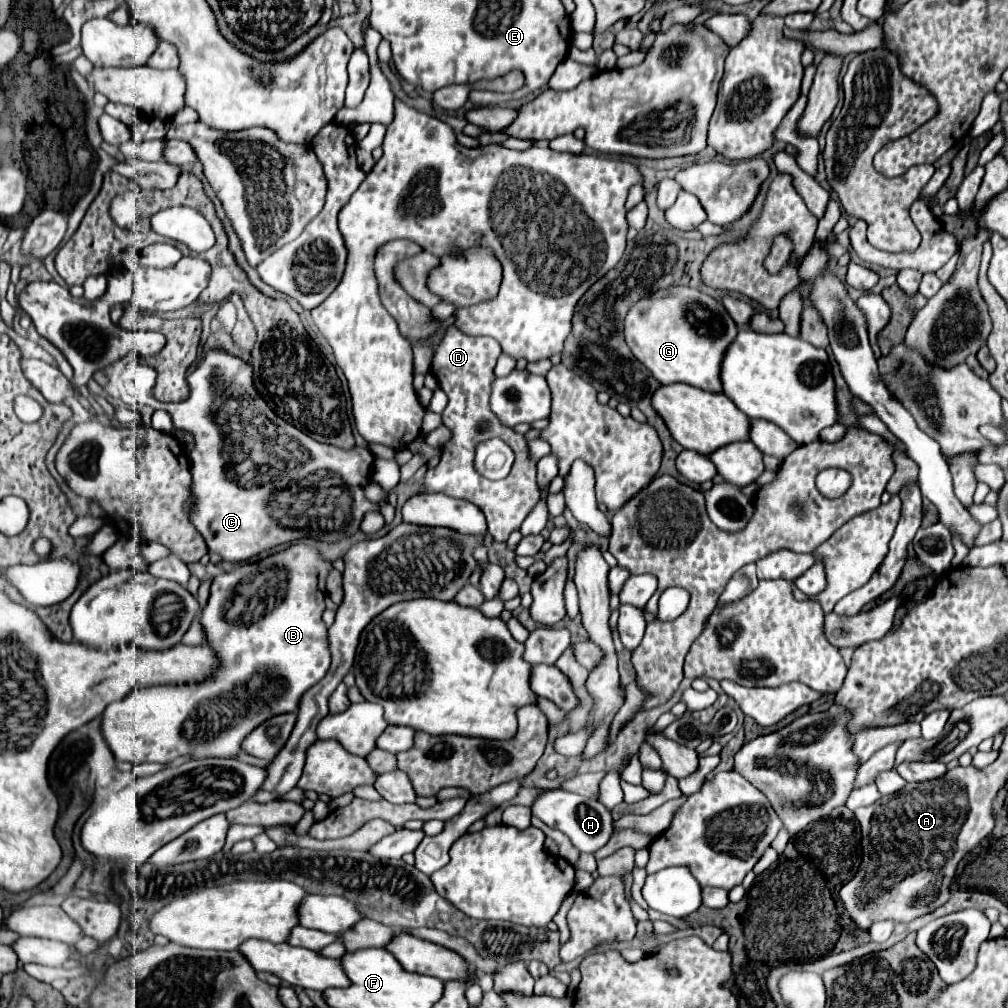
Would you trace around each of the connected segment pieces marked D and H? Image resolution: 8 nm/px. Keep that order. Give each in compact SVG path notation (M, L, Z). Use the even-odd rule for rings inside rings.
M449 327L447 335L441 345L435 349L431 373L437 379L439 387L447 393L449 405L441 413L443 425L451 429L453 437L441 447L441 461L435 469L429 469L425 475L425 491L429 493L445 493L449 497L465 499L475 503L485 519L487 529L495 541L507 541L511 531L519 529L527 513L539 501L541 493L537 489L537 469L535 463L529 461L529 451L523 435L517 435L513 429L503 427L495 421L495 415L489 409L489 395L491 395L491 381L495 379L493 367L497 357L501 355L501 345L491 337L467 337L457 327ZM501 437L515 453L515 463L507 479L503 481L489 481L481 477L473 467L475 445L481 439Z
M563 789L543 791L533 801L531 811L547 827L559 829L561 833L565 833L581 853L595 853L611 837L611 813L599 801L591 801L591 799L581 797L577 793L571 793L571 791L563 791Z

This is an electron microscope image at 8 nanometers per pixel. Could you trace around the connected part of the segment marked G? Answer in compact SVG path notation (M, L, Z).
M681 285L663 287L641 297L625 317L625 343L661 385L687 383L711 393L721 391L719 361L735 333L735 321L717 299Z

